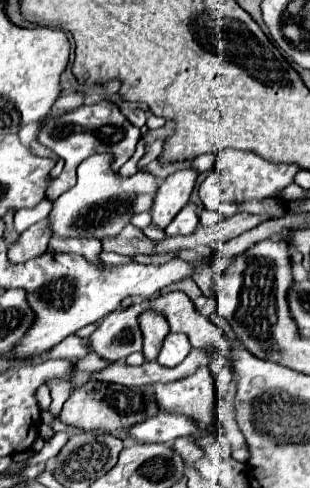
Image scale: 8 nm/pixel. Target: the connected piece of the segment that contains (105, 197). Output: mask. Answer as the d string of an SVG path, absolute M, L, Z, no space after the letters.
M93 154L85 162L79 164L77 184L71 190L67 190L65 194L61 194L59 198L55 198L53 210L47 216L47 220L49 220L47 228L49 228L51 236L59 236L59 238L67 238L67 236L69 238L99 238L99 240L115 238L131 222L133 214L151 210L155 194L159 190L157 176L151 174L149 170L145 170L145 168L139 168L133 176L121 176L119 172L113 170L113 162L115 162L113 154Z

